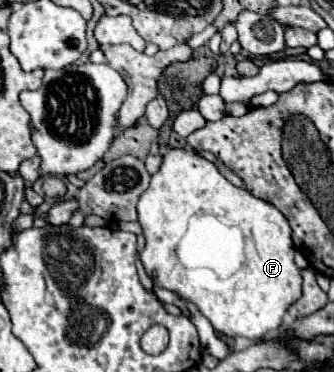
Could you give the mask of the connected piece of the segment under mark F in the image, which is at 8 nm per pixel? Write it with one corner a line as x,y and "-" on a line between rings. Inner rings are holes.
167,149
163,155
163,163
159,167
159,171
151,177
151,185
147,187
147,191
141,195
139,205
137,205
137,213
139,213
139,223
143,227
143,235
145,235
145,249
141,253
141,261
145,265
147,275
161,287
177,293
179,297
195,303
199,307
199,311
211,321
211,325
215,325
215,331
225,333
225,335
241,335
241,337
249,337
249,339
261,339
265,337
269,331
279,329
279,325
283,323
283,315
287,313
287,307
299,299
301,293
301,269
295,265
293,255
295,255
295,247
291,241
291,227
287,223
287,219
283,217
283,213
273,207
271,203
253,197
247,189
239,189
235,185
231,185
215,167
215,163
203,159
197,151
193,149

